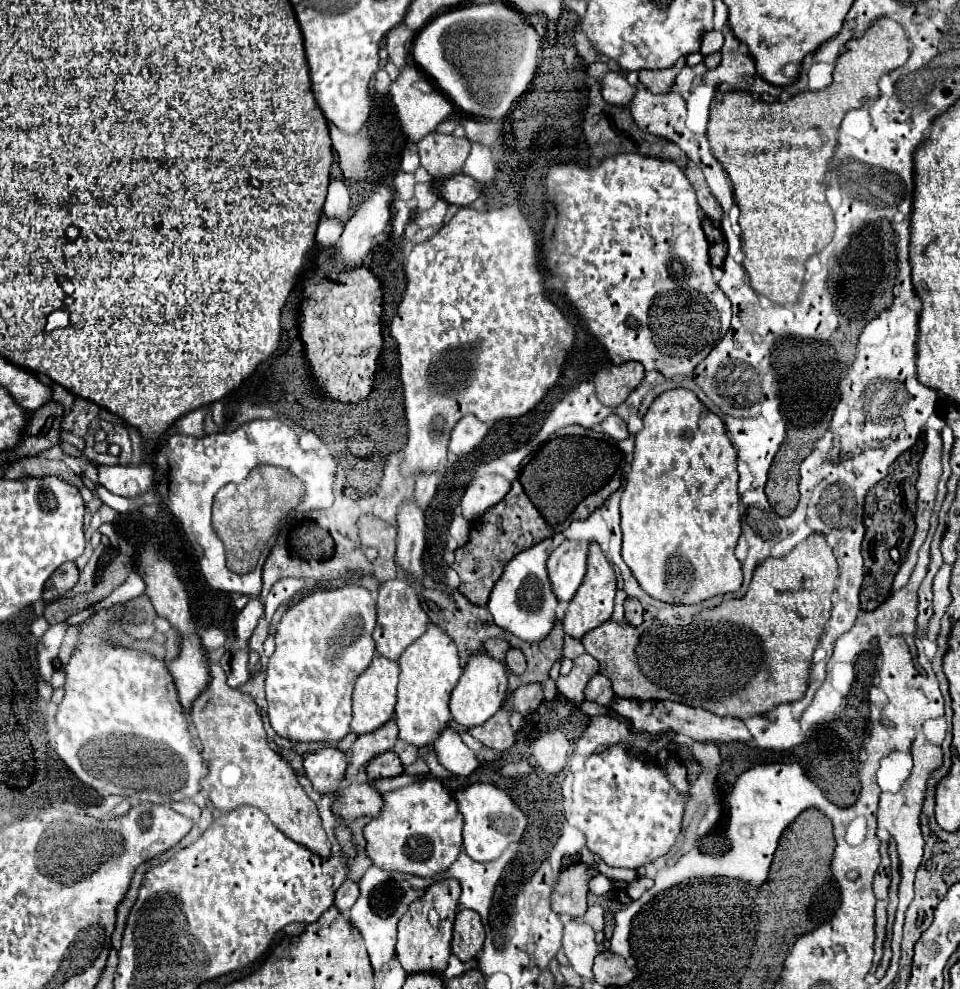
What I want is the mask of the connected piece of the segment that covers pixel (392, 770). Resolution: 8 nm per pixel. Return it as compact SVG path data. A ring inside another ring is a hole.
M394 751L380 753L372 757L372 761L366 765L366 775L370 779L382 779L382 777L396 777L402 775L402 763Z

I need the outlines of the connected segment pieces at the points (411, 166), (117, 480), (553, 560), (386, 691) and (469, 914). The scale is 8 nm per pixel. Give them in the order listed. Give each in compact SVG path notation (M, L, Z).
M412 143L412 145L402 153L400 169L402 169L404 173L414 173L418 167L420 167L420 157L418 157L418 149L416 149L416 145Z
M146 463L114 465L114 467L100 465L98 477L100 477L100 483L104 483L110 493L126 499L136 499L148 493L154 485L154 469L152 465L146 465Z
M566 539L546 561L548 577L552 581L552 591L558 603L568 603L578 591L586 573L586 553L588 541Z
M374 657L368 669L356 679L354 685L354 697L352 697L352 731L356 735L370 733L384 725L392 715L394 715L394 703L397 701L398 686L398 663L384 659L384 657Z
M460 909L454 921L454 937L452 937L452 953L468 963L478 955L484 943L484 927L480 915L470 909Z

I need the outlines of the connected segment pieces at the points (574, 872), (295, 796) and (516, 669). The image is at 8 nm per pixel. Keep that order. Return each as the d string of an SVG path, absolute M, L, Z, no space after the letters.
M576 863L566 867L552 891L552 911L558 915L580 917L586 913L586 895L588 895L588 879L596 875L596 869L588 869L584 863Z
M212 663L212 681L194 701L190 717L202 741L202 755L210 761L210 773L202 783L206 783L212 805L220 811L234 811L242 805L258 807L286 837L308 847L320 859L330 859L332 845L322 829L316 803L304 793L292 767L278 753L270 751L254 699L226 685L220 663Z
M510 649L506 653L506 665L508 665L510 673L514 673L514 675L522 675L526 671L526 659L520 653L520 649Z

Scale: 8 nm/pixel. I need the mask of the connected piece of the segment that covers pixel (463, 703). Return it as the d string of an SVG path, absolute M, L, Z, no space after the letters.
M480 649L478 653L474 653L468 659L458 685L454 687L454 691L450 695L452 721L456 721L458 725L462 725L466 729L482 725L500 709L500 705L504 703L506 695L508 695L508 679L506 679L504 663L496 661L484 649Z

